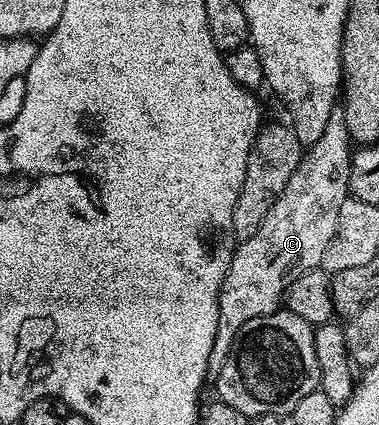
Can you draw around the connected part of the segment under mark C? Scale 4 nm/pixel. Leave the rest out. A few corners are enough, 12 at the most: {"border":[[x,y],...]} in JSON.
{"border":[[343,110],[233,250],[209,376],[320,267],[350,198]]}

